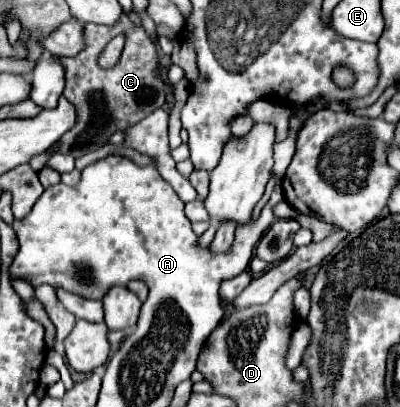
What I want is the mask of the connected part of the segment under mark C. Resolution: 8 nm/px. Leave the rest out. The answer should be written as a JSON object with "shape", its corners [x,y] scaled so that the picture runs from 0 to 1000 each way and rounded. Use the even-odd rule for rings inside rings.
{"shape":[[[323,39],[298,49],[288,64],[248,64],[248,59],[213,59],[208,69],[208,93],[213,93],[213,118],[178,143],[148,143],[153,162],[163,167],[163,221],[158,236],[188,256],[193,265],[193,305],[183,319],[158,329],[158,339],[118,373],[88,383],[73,403],[88,423],[103,423],[133,373],[153,378],[178,378],[188,388],[243,369],[253,354],[268,349],[268,334],[283,329],[288,319],[313,319],[318,310],[333,310],[338,300],[368,290],[383,270],[403,265],[413,256],[413,206],[403,192],[393,192],[388,172],[398,167],[388,108],[373,98],[368,79],[358,64],[338,64]],[[293,84],[313,88],[313,118],[303,152],[278,167],[258,172],[243,162],[248,123],[288,93]]]}

